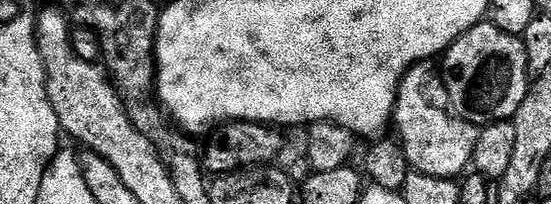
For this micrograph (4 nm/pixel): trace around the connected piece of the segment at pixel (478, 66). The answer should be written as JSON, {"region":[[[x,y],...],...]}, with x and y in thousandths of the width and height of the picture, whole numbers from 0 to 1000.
{"region":[[[877,103],[869,108],[860,137],[853,137],[842,162],[824,221],[813,230],[802,270],[802,309],[806,304],[806,363],[802,343],[802,402],[806,382],[806,422],[813,436],[813,480],[820,495],[819,534],[824,544],[828,574],[840,598],[857,598],[866,627],[887,618],[891,598],[918,598],[935,578],[940,529],[947,510],[947,490],[955,490],[958,466],[958,426],[962,417],[962,368],[958,353],[958,319],[955,314],[955,235],[951,230],[949,181],[927,167],[926,157],[911,157],[911,137],[904,137],[895,108]]]}

